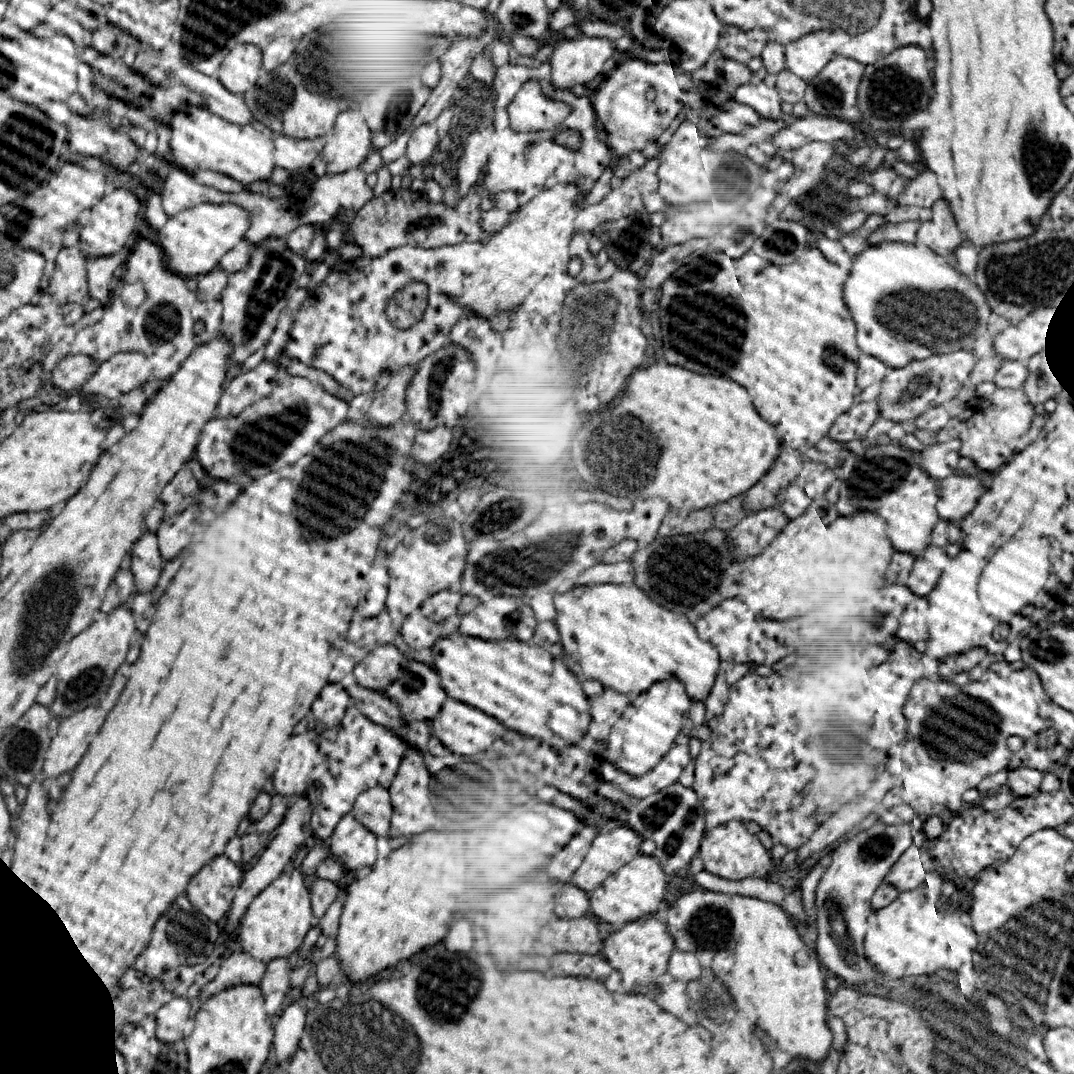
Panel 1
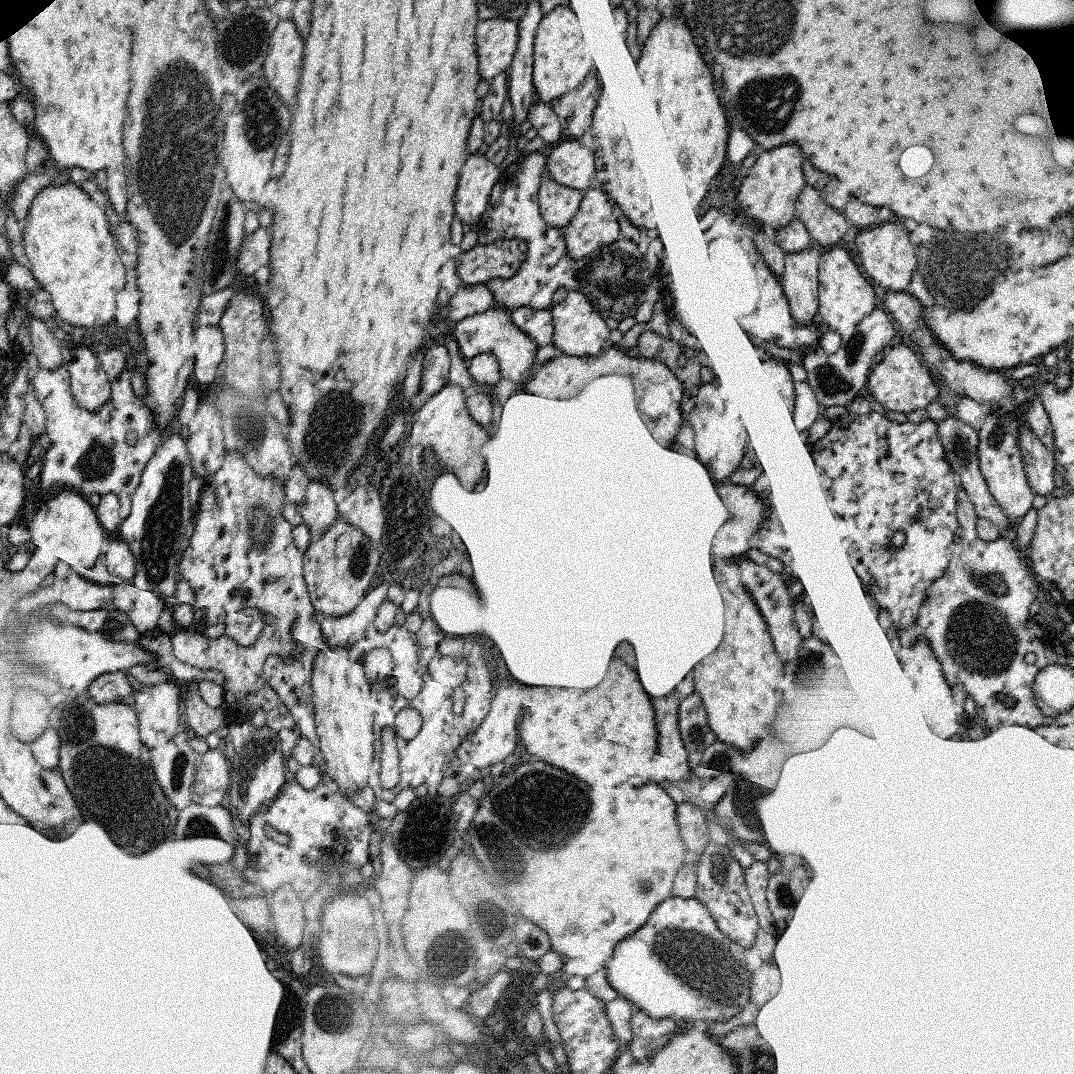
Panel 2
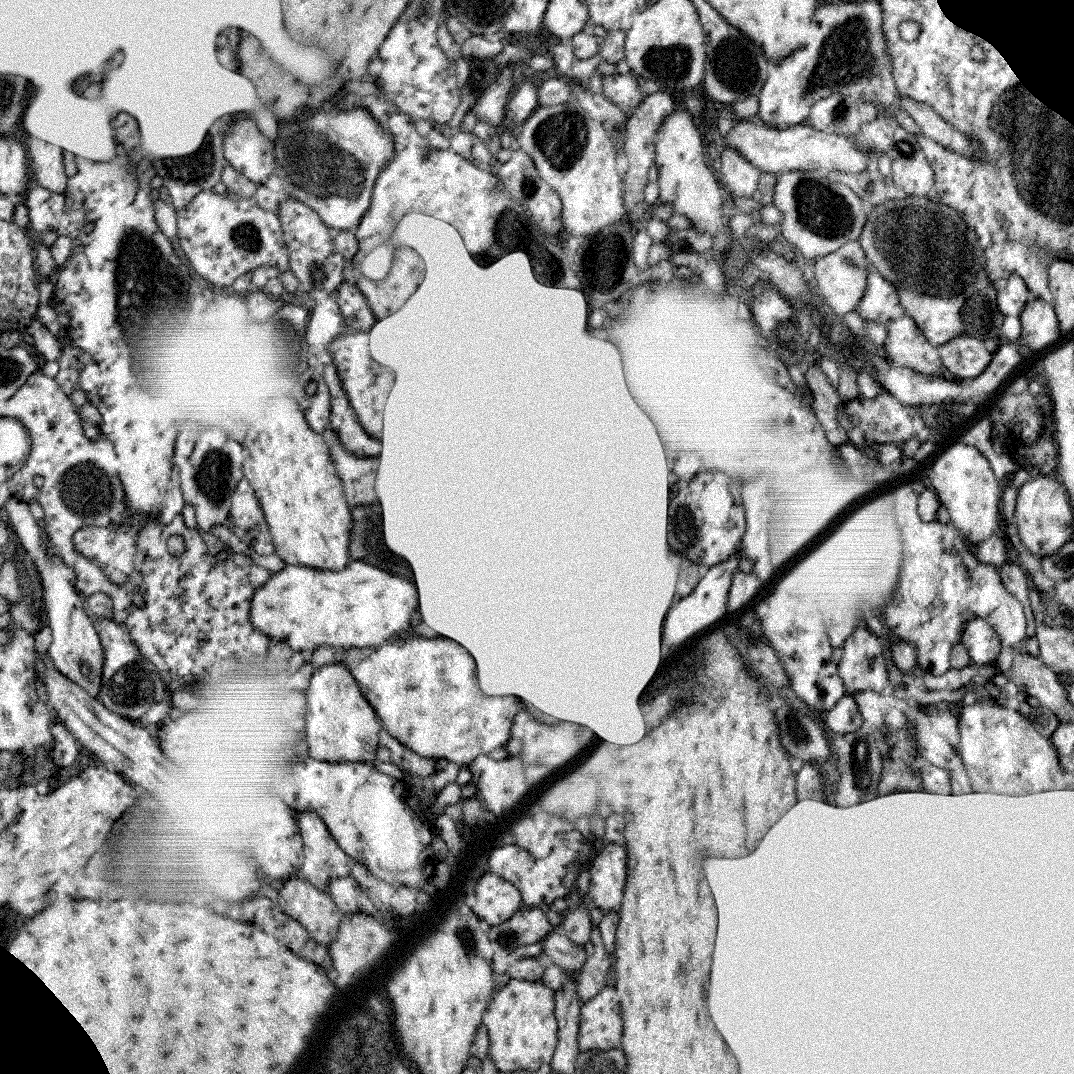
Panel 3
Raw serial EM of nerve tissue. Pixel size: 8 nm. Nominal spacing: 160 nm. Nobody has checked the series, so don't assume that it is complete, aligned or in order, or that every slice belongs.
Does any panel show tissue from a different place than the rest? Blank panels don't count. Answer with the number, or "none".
none

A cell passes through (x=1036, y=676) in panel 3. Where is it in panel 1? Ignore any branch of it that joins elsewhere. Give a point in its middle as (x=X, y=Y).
(x=74, y=372)

